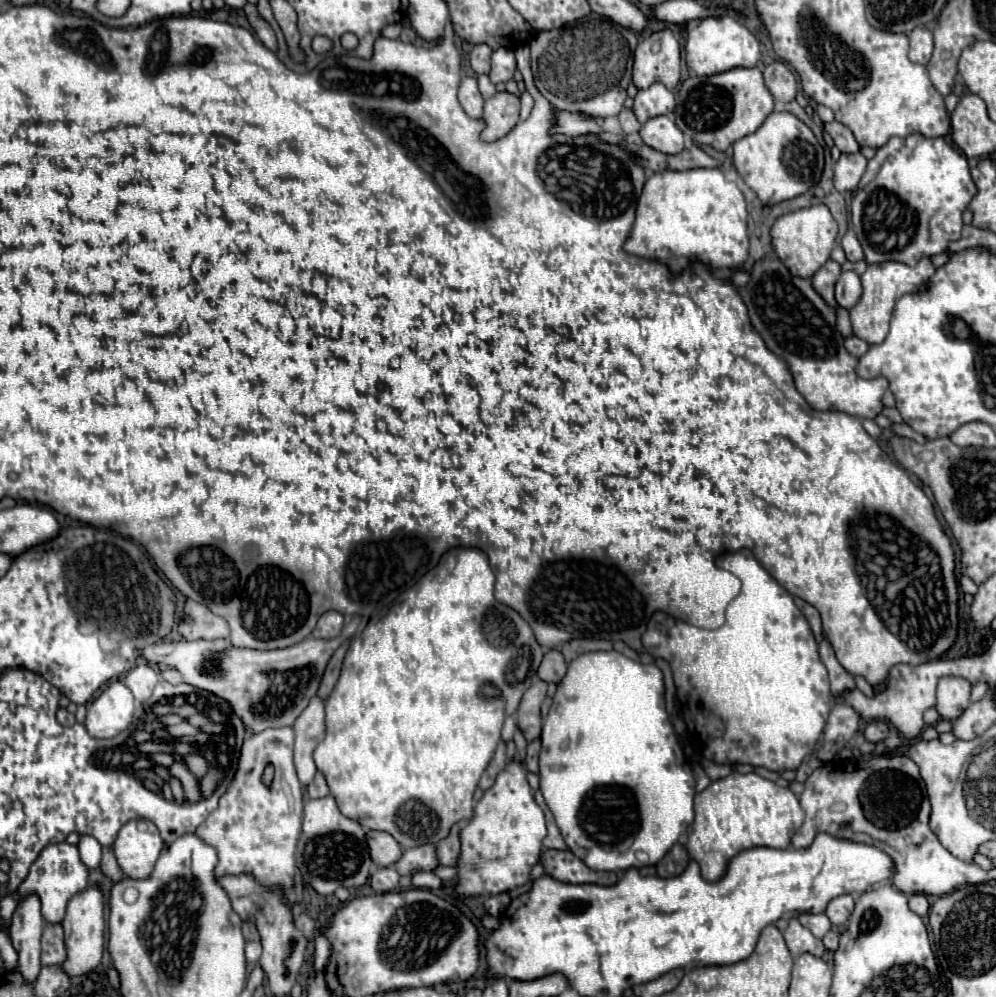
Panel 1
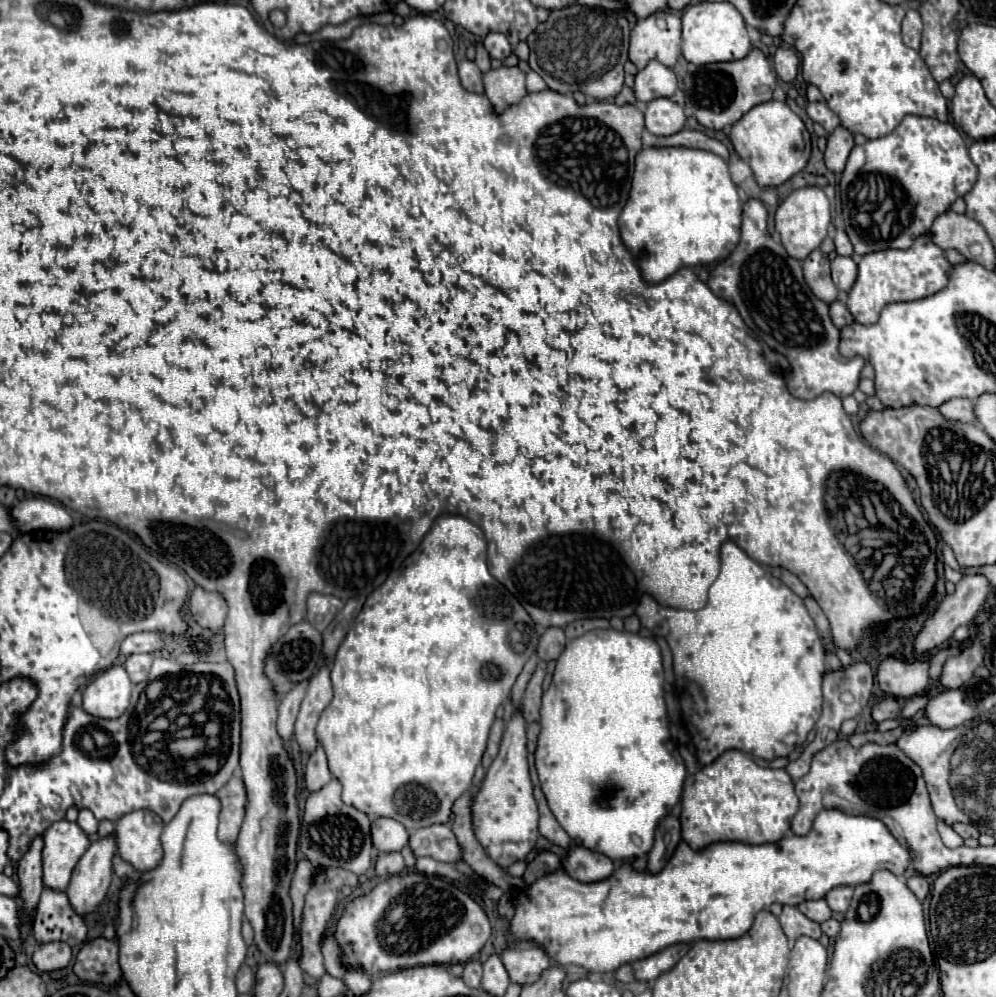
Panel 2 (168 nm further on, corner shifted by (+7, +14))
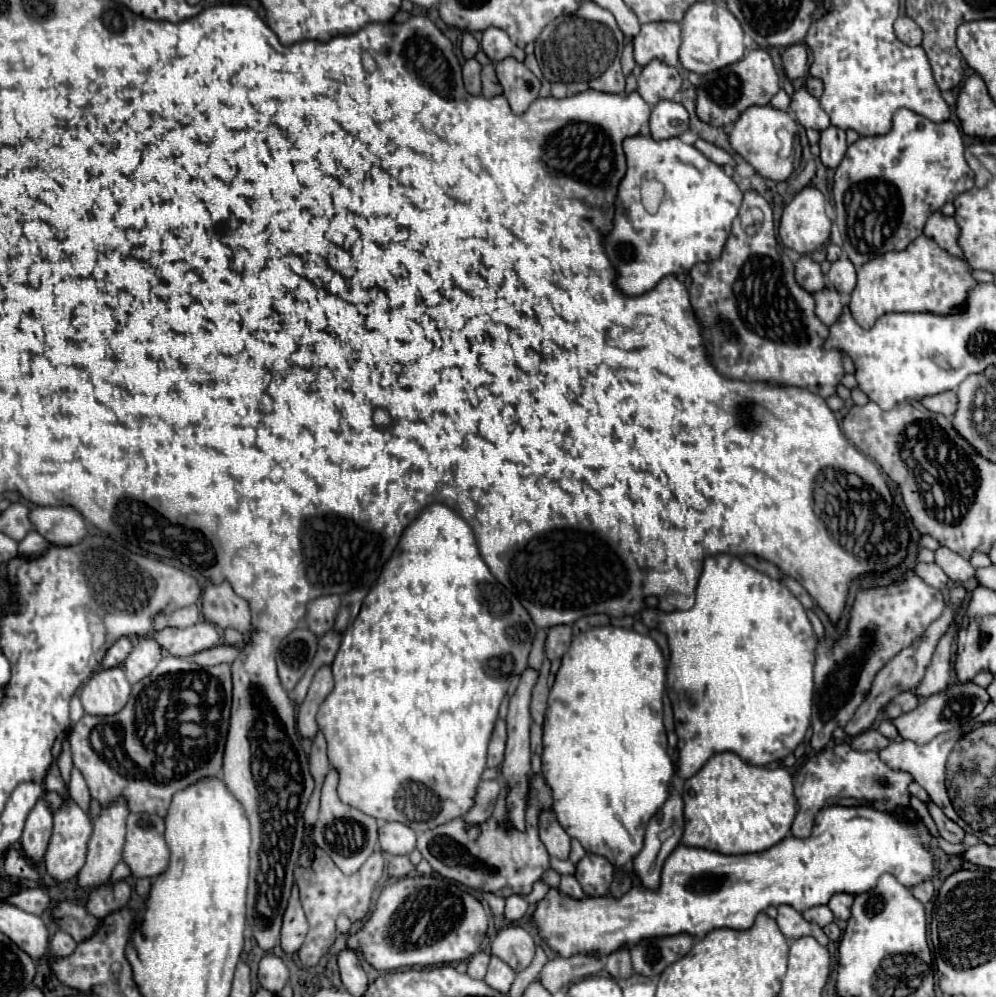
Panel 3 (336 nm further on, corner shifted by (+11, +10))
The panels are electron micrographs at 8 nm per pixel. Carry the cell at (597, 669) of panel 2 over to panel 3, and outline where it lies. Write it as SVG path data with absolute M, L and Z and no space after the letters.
M603 626L573 638L561 658L561 668L549 692L543 724L541 774L551 788L551 810L571 838L577 838L587 852L605 856L617 868L625 866L641 852L647 822L669 798L675 768L667 756L663 690L665 660L659 646L649 636L641 636L635 630Z

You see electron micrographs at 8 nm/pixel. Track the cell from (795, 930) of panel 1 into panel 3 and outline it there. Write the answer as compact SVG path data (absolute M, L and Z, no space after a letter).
M779 906L777 926L779 926L781 934L783 934L787 940L797 940L797 938L803 938L803 936L812 936L824 946L830 942L821 927L809 924L809 922L807 922L797 910L793 910L791 906Z

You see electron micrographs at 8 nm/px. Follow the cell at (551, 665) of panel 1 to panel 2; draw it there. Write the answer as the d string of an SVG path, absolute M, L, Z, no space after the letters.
M547 628L545 634L543 634L541 640L539 640L537 654L539 654L539 658L545 660L545 662L557 660L557 656L563 652L565 644L567 644L567 638L565 638L563 628Z

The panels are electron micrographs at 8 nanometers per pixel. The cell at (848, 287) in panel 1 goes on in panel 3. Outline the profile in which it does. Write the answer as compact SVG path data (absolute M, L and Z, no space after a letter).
M841 256L837 262L831 264L831 270L827 272L827 282L839 292L839 294L851 294L857 278L855 278L855 266L847 256Z

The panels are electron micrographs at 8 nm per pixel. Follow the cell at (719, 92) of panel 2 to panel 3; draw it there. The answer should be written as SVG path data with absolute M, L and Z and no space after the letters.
M757 48L757 50L751 50L737 64L729 64L721 70L705 74L701 84L697 86L695 110L701 122L711 124L715 128L723 128L727 124L733 124L749 106L769 104L769 100L777 92L779 92L779 78L773 68L771 56L767 54L767 50Z

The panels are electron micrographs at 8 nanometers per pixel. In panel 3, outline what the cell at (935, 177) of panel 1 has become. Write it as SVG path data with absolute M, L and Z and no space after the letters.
M907 108L893 114L893 126L883 136L861 136L847 148L845 158L835 170L833 198L837 210L837 228L843 238L843 250L855 268L889 252L905 250L921 232L927 218L941 210L945 202L953 202L959 194L973 188L973 172L963 158L963 138L953 122L935 124Z

